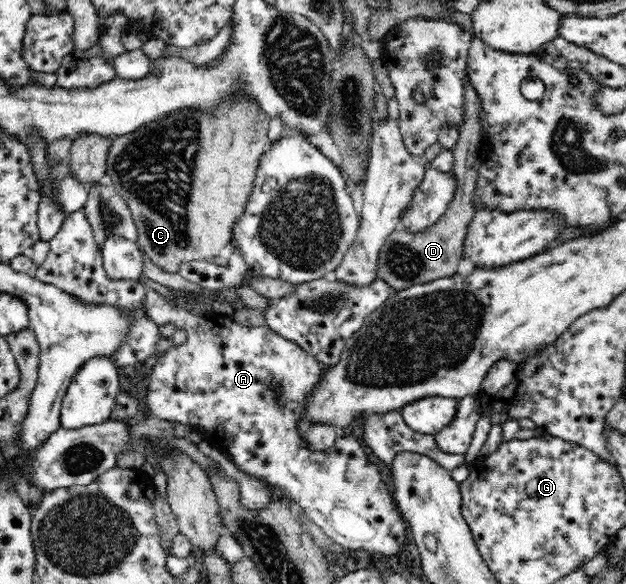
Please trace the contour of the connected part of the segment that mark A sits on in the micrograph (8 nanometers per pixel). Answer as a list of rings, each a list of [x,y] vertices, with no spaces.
[[[153,289],[145,294],[144,310],[157,326],[173,323],[175,328],[185,329],[187,338],[184,344],[173,345],[156,358],[145,395],[151,417],[200,428],[203,440],[220,449],[240,471],[263,479],[271,488],[282,490],[325,536],[349,552],[362,554],[367,550],[395,556],[411,544],[411,532],[403,515],[399,514],[395,496],[391,496],[381,468],[369,462],[361,440],[351,436],[339,438],[327,450],[315,451],[307,450],[307,445],[299,436],[291,436],[293,402],[301,398],[301,390],[305,390],[305,386],[309,386],[309,382],[313,382],[323,368],[323,364],[312,354],[291,339],[277,335],[267,325],[247,327],[234,321],[232,316],[194,315],[173,305]]]

